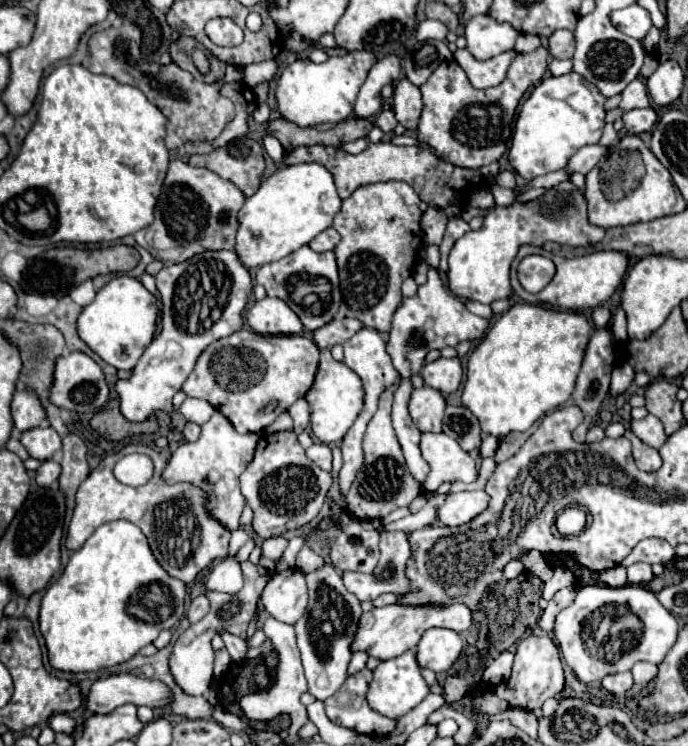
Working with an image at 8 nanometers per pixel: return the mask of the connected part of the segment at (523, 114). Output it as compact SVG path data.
M576 71L560 77L542 79L532 95L520 109L516 131L510 147L510 163L520 177L532 181L534 177L558 171L568 165L570 157L584 145L598 143L604 129L606 97L592 87L586 79L580 79Z

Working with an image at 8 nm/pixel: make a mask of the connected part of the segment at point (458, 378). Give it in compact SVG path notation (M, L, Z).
M440 357L434 363L426 363L420 375L424 377L428 387L434 387L442 393L454 393L462 383L464 371L462 371L462 363L458 357L454 359Z

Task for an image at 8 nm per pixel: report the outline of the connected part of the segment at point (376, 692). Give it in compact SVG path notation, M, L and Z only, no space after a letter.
M406 651L404 655L400 655L396 659L382 661L374 669L374 679L372 679L370 691L368 691L368 703L380 715L390 717L390 719L400 719L406 713L410 713L418 703L422 703L422 699L428 693L430 693L430 689L426 685L424 677L420 675L420 667L416 663L416 653L414 651Z

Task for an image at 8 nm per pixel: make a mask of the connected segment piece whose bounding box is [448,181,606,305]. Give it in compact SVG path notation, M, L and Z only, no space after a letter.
M564 181L550 187L542 197L530 203L494 207L486 213L484 225L478 231L468 231L454 243L448 257L450 291L464 301L474 299L490 305L496 299L508 299L512 295L510 265L518 255L520 245L544 245L546 241L554 241L560 245L580 247L598 243L606 229L590 225L586 205L588 201L584 199L584 191L572 181Z

